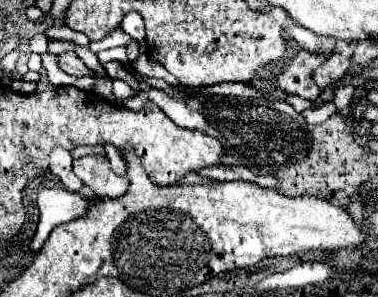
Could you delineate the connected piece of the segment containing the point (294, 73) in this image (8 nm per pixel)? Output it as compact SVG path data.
M327 38L321 42L321 52L311 54L309 50L301 48L299 56L285 68L285 72L275 80L275 86L279 86L285 94L299 94L305 100L317 100L319 98L319 88L311 78L311 72L321 66L327 56L333 52L335 40Z

